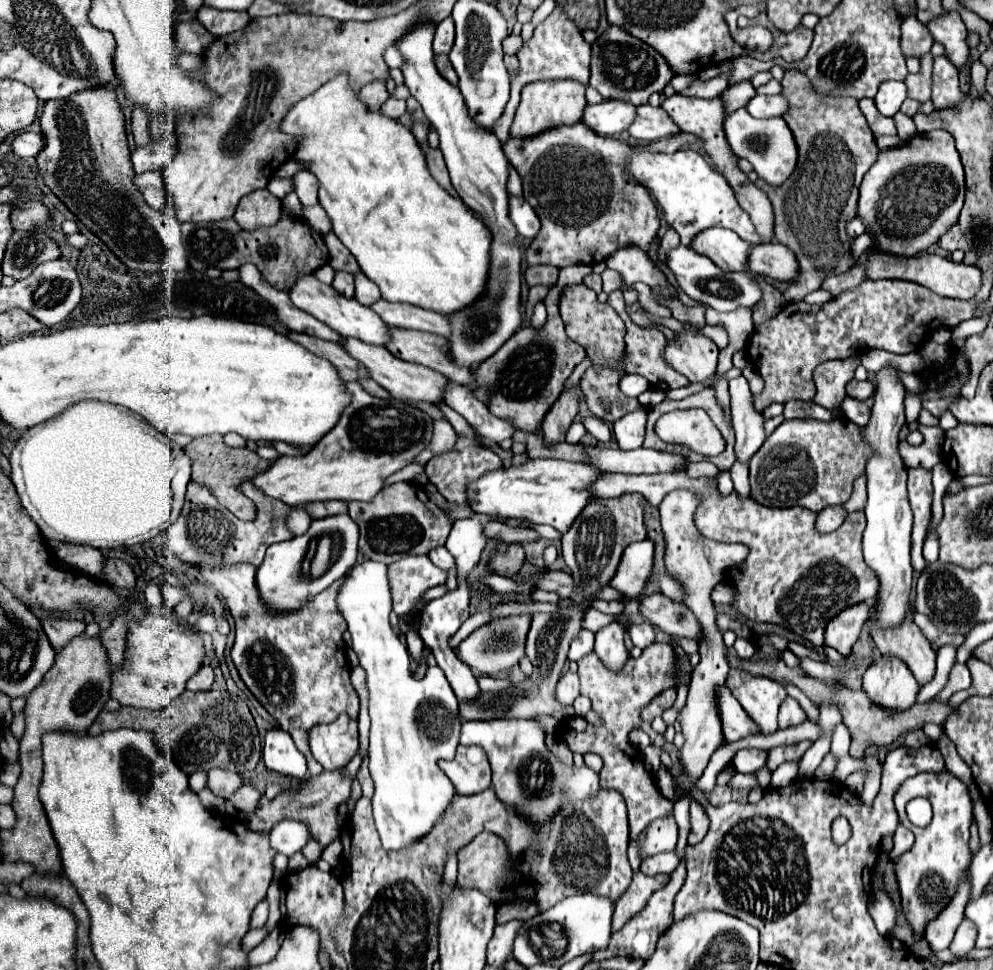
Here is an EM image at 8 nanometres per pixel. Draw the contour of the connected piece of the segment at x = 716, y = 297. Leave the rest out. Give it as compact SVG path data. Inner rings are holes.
M677 246L667 252L667 266L675 274L679 288L695 302L711 306L719 312L729 312L739 306L753 306L761 298L761 288L755 284L751 272L721 272L707 256L697 254L689 246Z

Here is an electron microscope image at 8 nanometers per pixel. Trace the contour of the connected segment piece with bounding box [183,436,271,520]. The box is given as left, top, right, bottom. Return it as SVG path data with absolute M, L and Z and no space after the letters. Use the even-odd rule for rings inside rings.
M201 436L191 440L185 448L185 454L193 460L193 480L197 484L203 484L211 490L211 494L219 500L221 506L225 506L229 512L233 512L239 520L255 520L255 504L239 492L239 484L245 480L251 480L253 476L265 472L271 468L271 462L259 458L249 448L229 448L223 444L221 436Z

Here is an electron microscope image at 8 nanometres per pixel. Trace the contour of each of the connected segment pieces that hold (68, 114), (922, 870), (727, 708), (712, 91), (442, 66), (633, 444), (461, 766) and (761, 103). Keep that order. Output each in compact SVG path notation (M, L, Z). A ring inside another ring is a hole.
M111 84L75 92L65 100L45 102L41 114L41 130L45 132L45 148L37 156L37 168L53 194L127 266L141 272L187 270L185 246L181 242L179 222L159 210L153 210L133 186L133 166L125 136L123 112L117 104L117 92Z
M925 772L917 774L897 790L895 796L895 808L899 814L899 822L907 826L915 834L915 844L899 856L899 860L893 860L895 864L895 876L901 896L901 906L907 922L915 930L915 934L923 936L927 924L935 920L941 910L945 910L945 904L953 898L957 892L959 880L963 880L967 874L967 868L971 864L971 852L969 852L969 826L973 822L973 804L967 794L967 786L955 778L951 772ZM911 798L927 798L933 806L933 820L923 830L919 826L913 826L905 814L905 806ZM935 874L941 880L935 880Z
M729 688L719 690L719 710L721 710L723 736L727 742L737 742L745 736L759 734L757 724L747 716L747 712L741 708L741 704L729 692Z
M695 76L691 86L681 90L681 94L695 96L695 98L715 98L715 96L721 96L725 88L727 88L727 78L723 76L713 78L713 80L701 80L699 76Z
M437 54L435 56L435 66L437 66L437 70L439 70L439 74L447 80L447 82L451 82L451 84L457 84L457 74L455 74L455 70L453 70L453 66L451 66L451 62L449 62L449 58L445 56L445 54Z
M639 406L635 412L625 414L613 424L615 440L621 450L633 450L643 444L645 438L645 422L647 422L647 410Z
M459 746L451 762L441 762L439 768L453 782L457 794L479 794L491 786L491 768L481 746Z
M777 94L777 96L755 96L749 104L747 110L753 118L775 118L775 116L783 116L789 110L789 102L785 96Z

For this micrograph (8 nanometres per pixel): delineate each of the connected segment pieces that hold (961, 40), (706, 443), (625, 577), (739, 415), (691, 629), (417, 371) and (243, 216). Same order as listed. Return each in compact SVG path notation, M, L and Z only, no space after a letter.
M949 12L945 16L939 16L927 24L931 30L935 42L941 42L945 46L945 56L949 62L961 70L969 62L969 46L967 46L967 28L957 12Z
M697 408L663 414L655 425L655 432L665 443L686 446L703 456L717 456L725 448L723 436L711 418Z
M641 540L629 544L621 558L621 568L613 578L611 588L615 588L621 596L637 600L643 596L645 584L653 570L653 552L655 544L651 540Z
M743 376L729 380L729 394L732 425L737 436L735 454L737 460L749 462L765 442L763 416L753 408L753 394Z
M653 594L653 596L643 596L641 600L641 614L645 620L649 620L653 626L661 628L663 632L671 636L681 636L699 642L703 638L701 634L701 624L697 622L695 614L689 612L679 602L673 602L665 594Z
M345 338L345 344L341 344L353 358L361 360L361 364L365 364L371 372L371 378L383 386L395 400L411 400L411 402L429 402L429 404L439 404L443 402L443 392L445 386L449 384L449 378L445 378L443 374L429 370L425 366L419 364L411 364L405 360L399 360L397 356L393 356L387 348L381 346L373 346L373 344L365 344L361 340L353 340L353 338Z
M269 190L253 192L239 202L233 218L243 230L273 226L281 218L281 200L275 198Z

